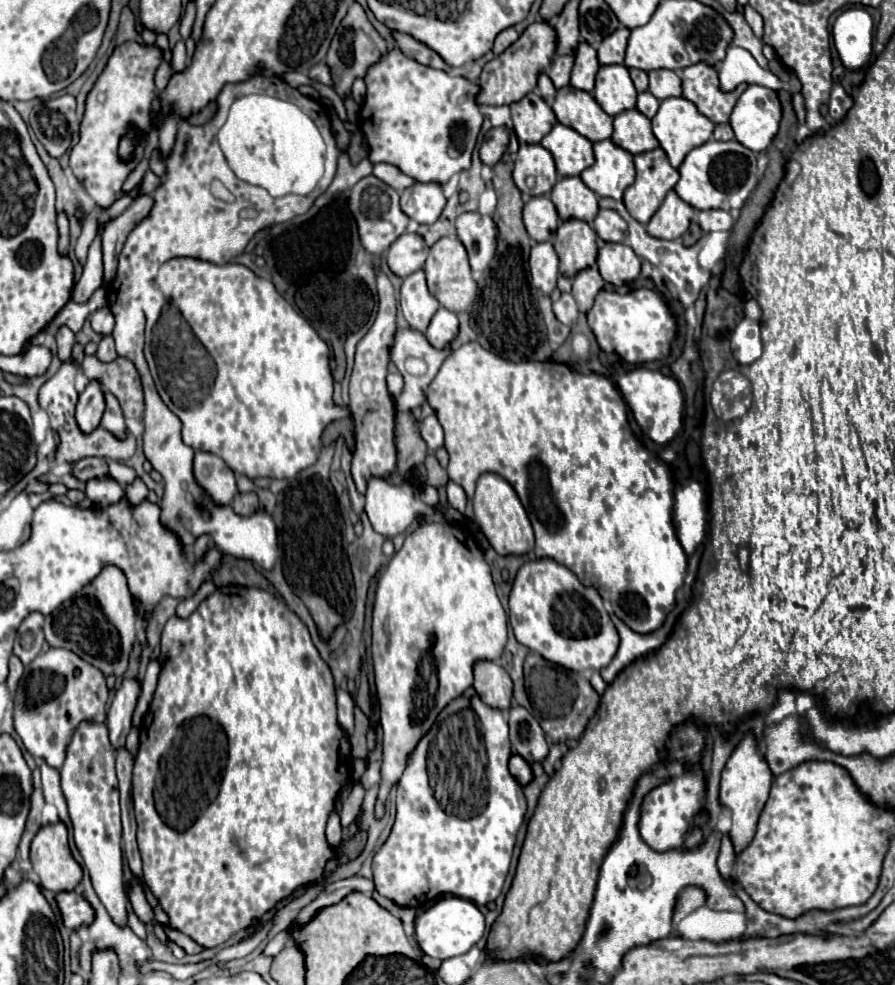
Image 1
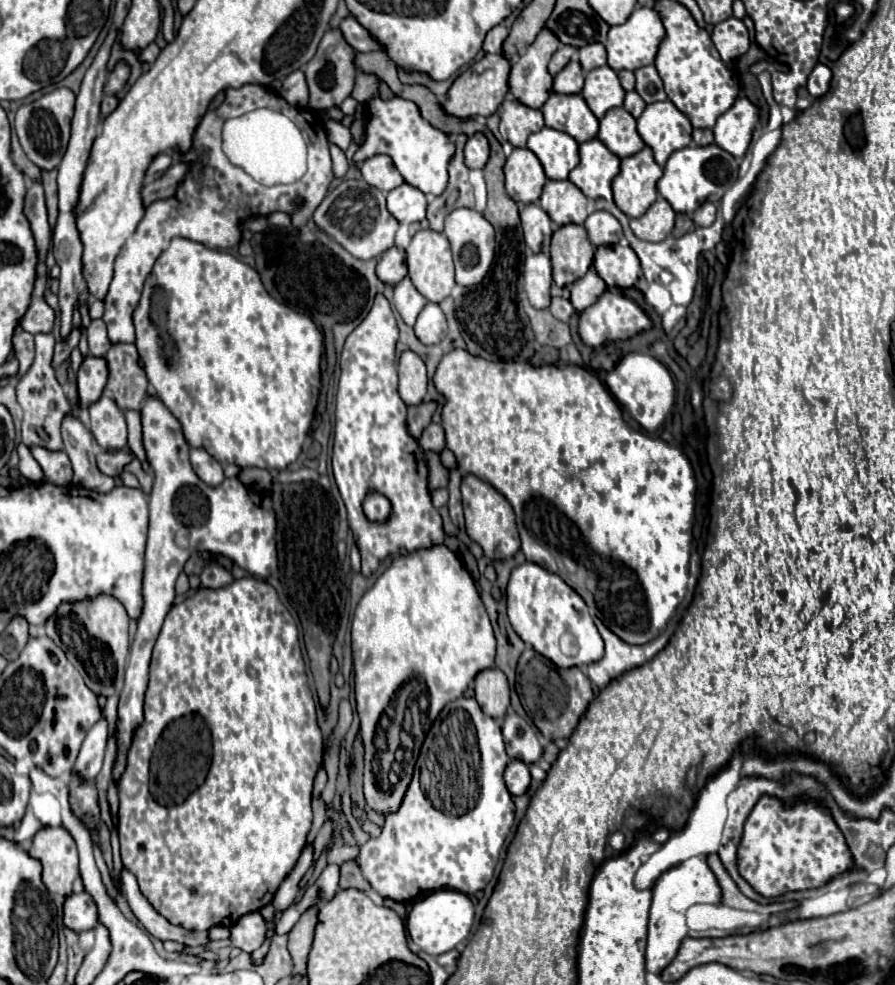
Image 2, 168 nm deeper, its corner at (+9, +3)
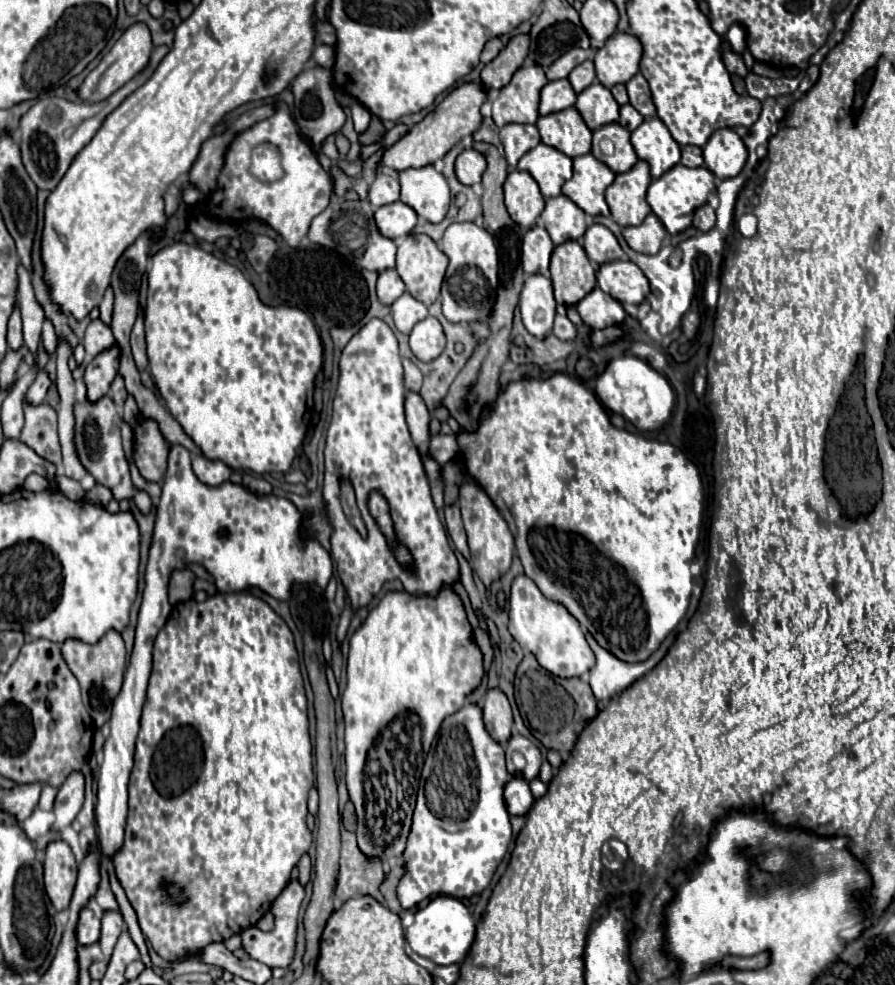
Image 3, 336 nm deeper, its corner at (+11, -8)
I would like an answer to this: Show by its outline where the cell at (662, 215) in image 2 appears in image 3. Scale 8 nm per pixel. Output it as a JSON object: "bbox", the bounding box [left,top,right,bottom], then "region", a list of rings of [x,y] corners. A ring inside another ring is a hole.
{"bbox":[623,214,667,254],"region":[[[649,214],[639,226],[623,228],[623,238],[627,240],[627,244],[641,254],[657,254],[661,250],[665,236],[667,230],[655,214]]]}

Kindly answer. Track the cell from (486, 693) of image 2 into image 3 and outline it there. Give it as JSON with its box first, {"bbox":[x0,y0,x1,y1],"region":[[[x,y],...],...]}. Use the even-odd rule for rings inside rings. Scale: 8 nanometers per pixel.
{"bbox":[483,688,513,746],"region":[[[491,688],[485,696],[483,702],[483,720],[485,720],[485,730],[491,734],[495,742],[505,746],[511,734],[513,726],[513,716],[511,716],[511,706],[503,690]]]}

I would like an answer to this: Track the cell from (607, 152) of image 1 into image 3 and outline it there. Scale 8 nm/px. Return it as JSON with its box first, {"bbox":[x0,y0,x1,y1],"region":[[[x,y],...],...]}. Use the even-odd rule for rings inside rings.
{"bbox":[563,154,615,216],"region":[[[583,154],[573,158],[573,178],[563,184],[563,194],[591,216],[609,214],[605,190],[613,180],[615,174],[603,162],[593,154]]]}

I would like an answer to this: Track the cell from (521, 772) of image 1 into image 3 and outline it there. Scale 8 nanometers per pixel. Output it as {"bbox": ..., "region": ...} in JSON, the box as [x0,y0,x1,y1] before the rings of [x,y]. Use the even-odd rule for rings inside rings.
{"bbox":[505,778,535,816],"region":[[[511,778],[505,784],[505,802],[507,802],[509,814],[525,816],[535,802],[535,798],[529,790],[529,782],[525,782],[523,778]]]}

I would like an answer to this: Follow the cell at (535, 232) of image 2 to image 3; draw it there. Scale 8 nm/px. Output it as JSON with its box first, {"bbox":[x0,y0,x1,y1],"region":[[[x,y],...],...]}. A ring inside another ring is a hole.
{"bbox":[521,224,553,276],"region":[[[541,224],[529,228],[523,236],[523,250],[521,250],[521,262],[525,272],[547,276],[551,250],[553,250],[553,242],[547,230]]]}

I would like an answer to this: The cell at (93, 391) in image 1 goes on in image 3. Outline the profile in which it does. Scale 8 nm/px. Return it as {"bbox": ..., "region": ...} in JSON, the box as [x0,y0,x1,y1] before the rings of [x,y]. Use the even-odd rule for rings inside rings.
{"bbox":[83,346,119,402],"region":[[[117,346],[89,360],[85,368],[85,376],[83,376],[89,402],[97,402],[109,392],[109,386],[113,378],[117,376],[117,370],[119,370],[119,348]]]}

